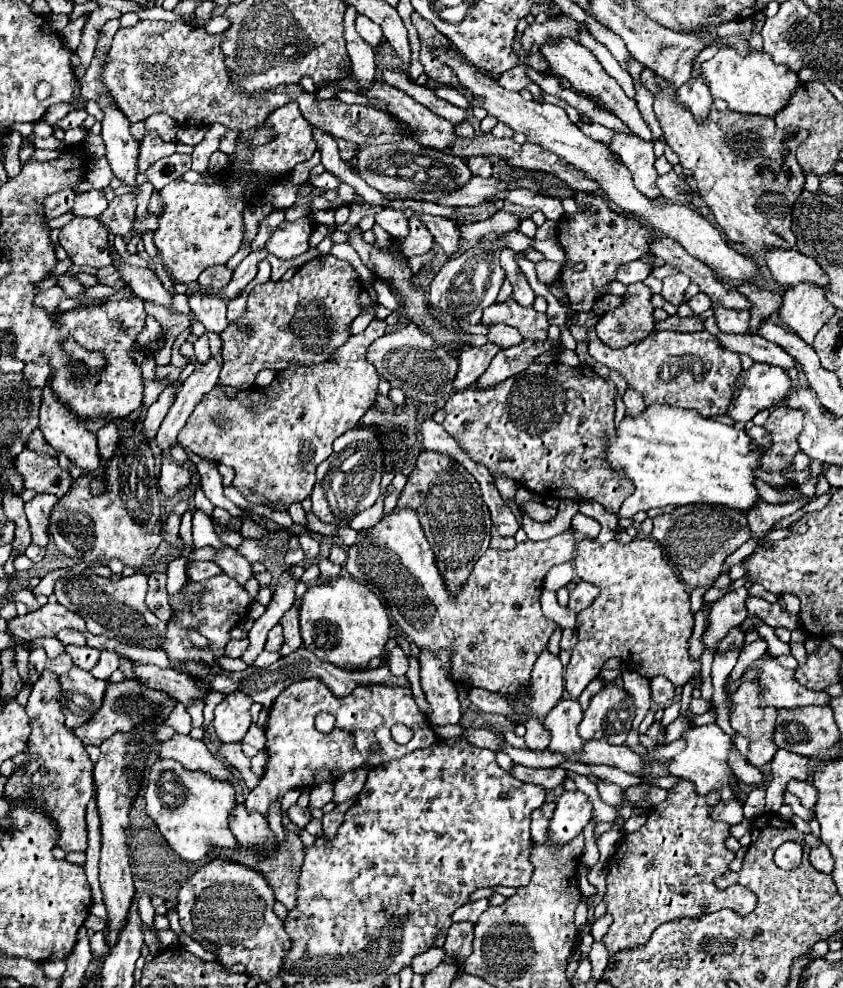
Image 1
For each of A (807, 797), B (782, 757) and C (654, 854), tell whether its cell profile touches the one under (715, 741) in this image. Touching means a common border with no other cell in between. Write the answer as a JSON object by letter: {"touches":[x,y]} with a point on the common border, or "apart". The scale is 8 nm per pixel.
{"A":"apart","B":"apart","C":{"touches":[696,790]}}

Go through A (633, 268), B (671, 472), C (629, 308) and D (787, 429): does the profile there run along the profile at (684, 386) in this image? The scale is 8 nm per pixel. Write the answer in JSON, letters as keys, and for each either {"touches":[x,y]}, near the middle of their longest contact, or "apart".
{"A":"apart","B":{"touches":[680,407]},"C":{"touches":[621,347]},"D":"apart"}

